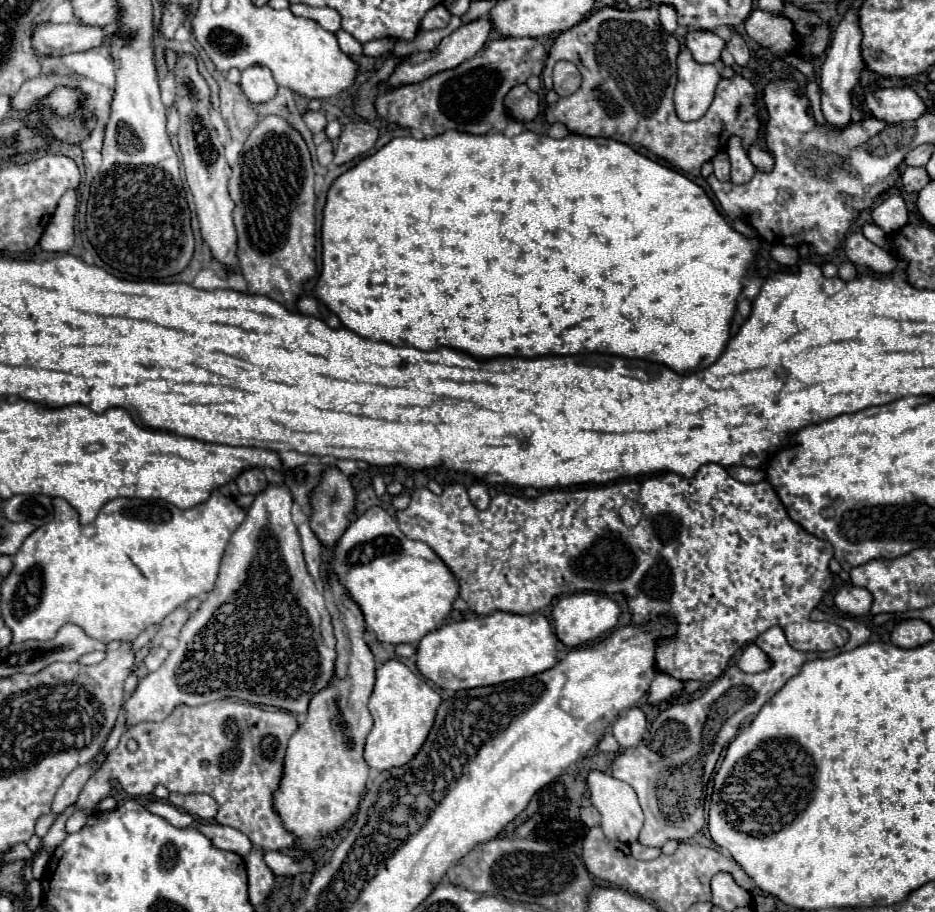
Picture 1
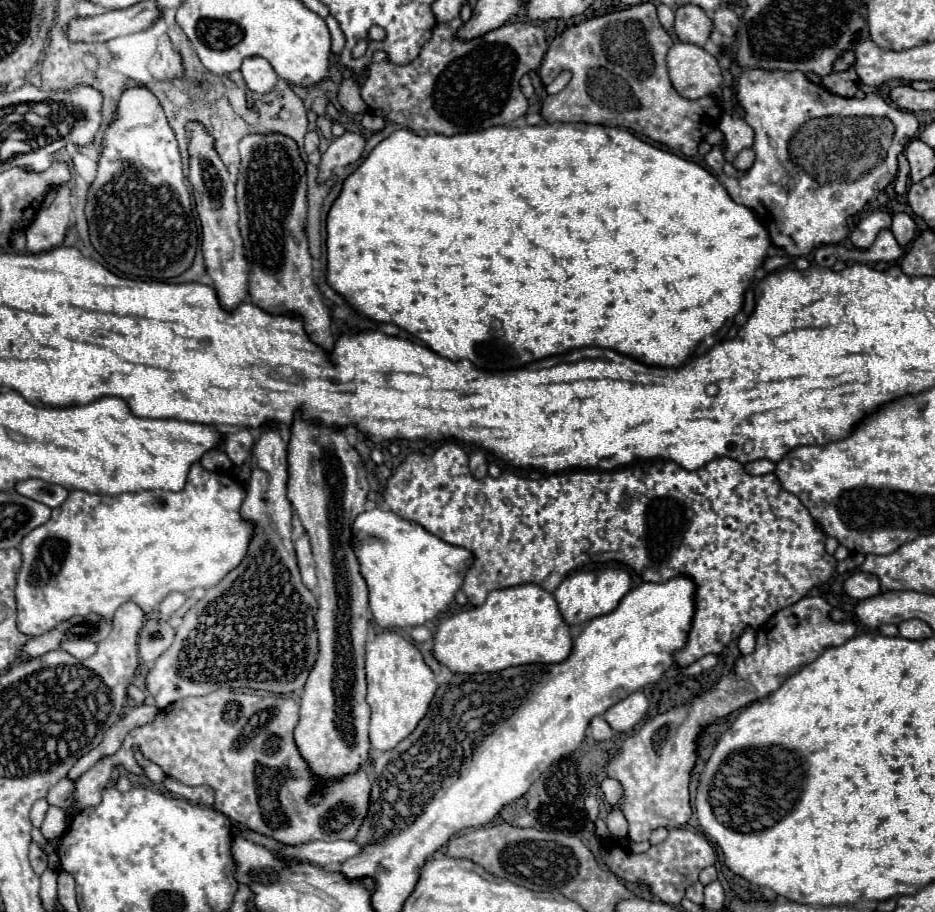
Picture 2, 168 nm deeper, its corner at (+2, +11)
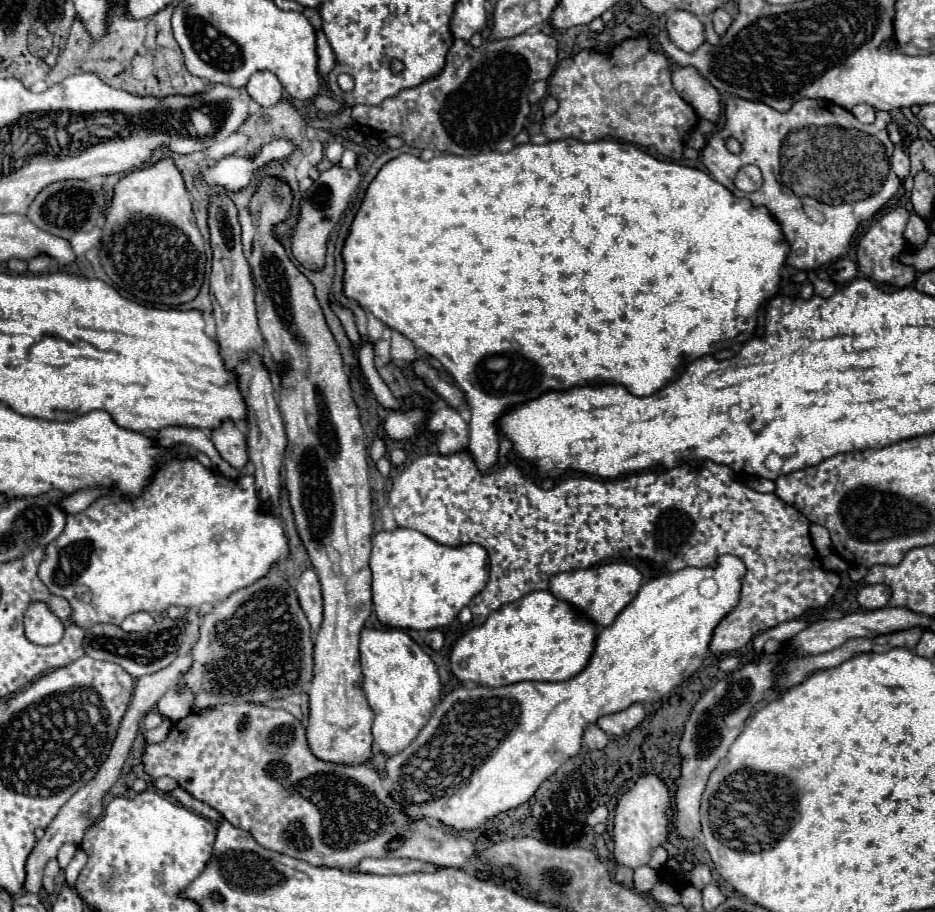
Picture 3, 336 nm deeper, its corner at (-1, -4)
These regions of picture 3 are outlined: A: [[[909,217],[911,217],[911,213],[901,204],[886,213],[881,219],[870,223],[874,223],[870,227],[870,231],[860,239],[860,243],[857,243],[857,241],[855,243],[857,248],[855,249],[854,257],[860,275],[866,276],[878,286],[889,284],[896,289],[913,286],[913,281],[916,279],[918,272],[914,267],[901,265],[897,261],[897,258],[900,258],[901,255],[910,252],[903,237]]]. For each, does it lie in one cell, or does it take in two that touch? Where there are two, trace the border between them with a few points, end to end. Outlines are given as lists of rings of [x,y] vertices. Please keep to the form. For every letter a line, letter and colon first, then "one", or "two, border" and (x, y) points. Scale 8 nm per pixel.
A: one

